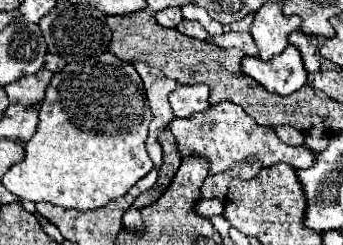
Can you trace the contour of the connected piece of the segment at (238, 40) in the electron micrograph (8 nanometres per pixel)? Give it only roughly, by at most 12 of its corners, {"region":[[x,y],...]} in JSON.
{"region":[[226,32],[210,40],[220,48],[240,48],[258,56],[248,32]]}

